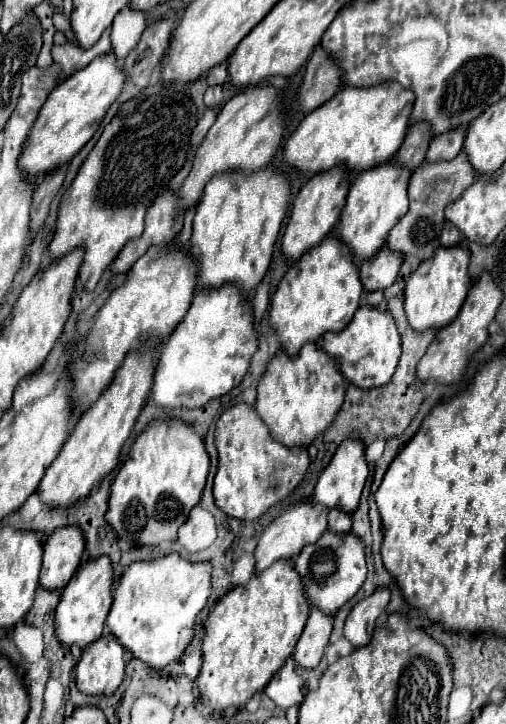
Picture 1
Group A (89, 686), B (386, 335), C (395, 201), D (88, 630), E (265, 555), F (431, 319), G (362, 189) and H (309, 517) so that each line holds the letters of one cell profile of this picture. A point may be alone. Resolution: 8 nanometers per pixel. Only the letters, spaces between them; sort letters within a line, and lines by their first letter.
A
B
C G
D
E H
F

